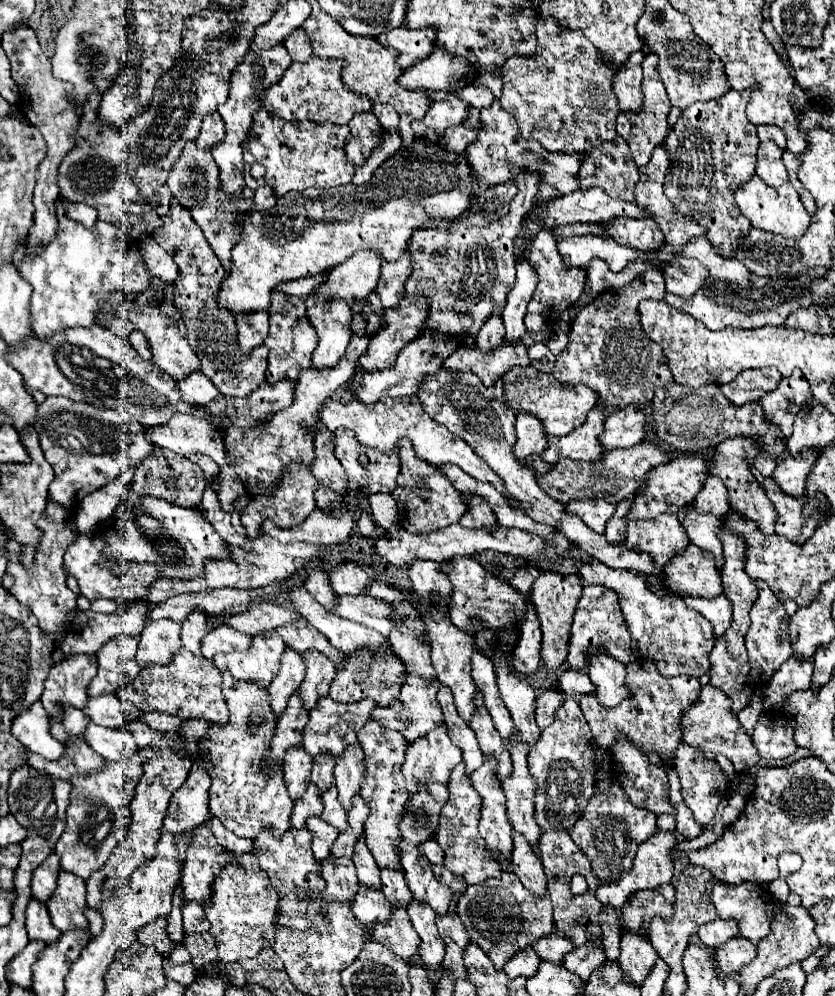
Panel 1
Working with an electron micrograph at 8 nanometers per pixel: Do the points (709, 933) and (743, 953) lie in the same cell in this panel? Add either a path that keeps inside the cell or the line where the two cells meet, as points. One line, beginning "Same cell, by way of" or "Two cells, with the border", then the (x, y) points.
Two cells, with the border (715, 951), (718, 948), (720, 948), (722, 944), (727, 944), (728, 940), (731, 940), (734, 936), (737, 936), (738, 934)

